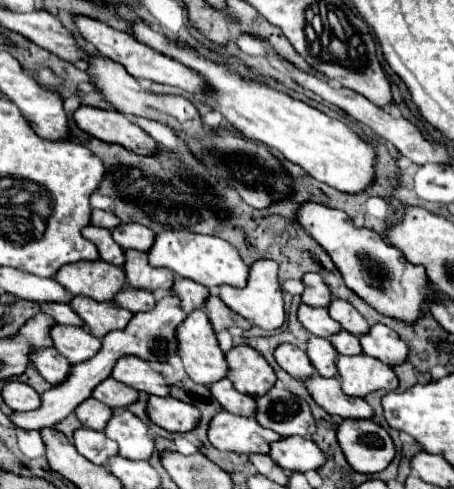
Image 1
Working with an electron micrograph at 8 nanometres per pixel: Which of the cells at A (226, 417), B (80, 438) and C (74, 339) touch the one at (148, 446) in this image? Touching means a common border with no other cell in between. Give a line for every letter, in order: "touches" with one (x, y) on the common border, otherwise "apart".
A: apart
B: touches (113, 440)
C: apart

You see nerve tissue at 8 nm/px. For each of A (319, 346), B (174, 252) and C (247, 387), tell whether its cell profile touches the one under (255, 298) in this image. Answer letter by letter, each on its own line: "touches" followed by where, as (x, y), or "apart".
A: apart
B: touches (234, 286)
C: apart

